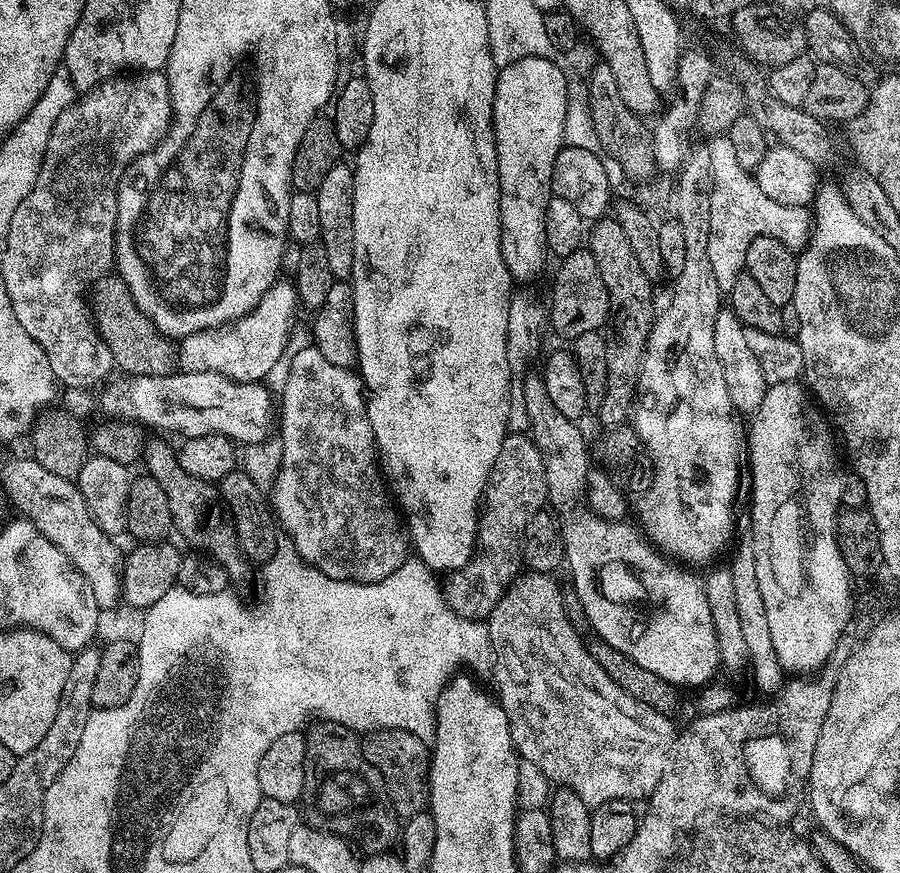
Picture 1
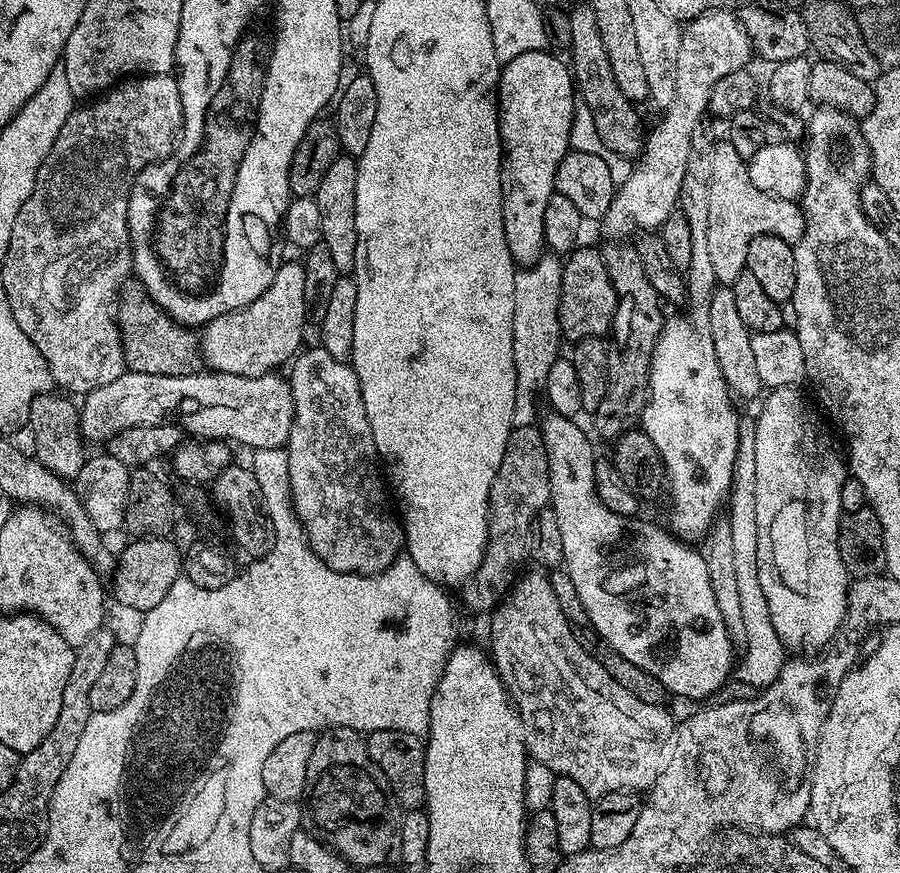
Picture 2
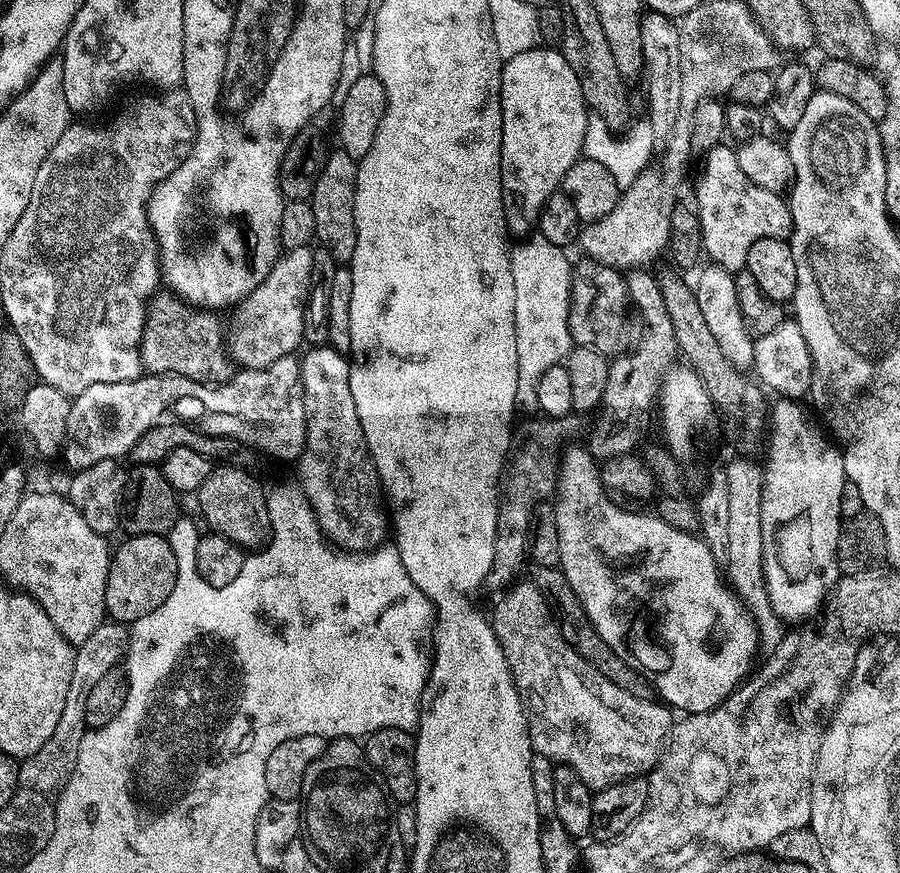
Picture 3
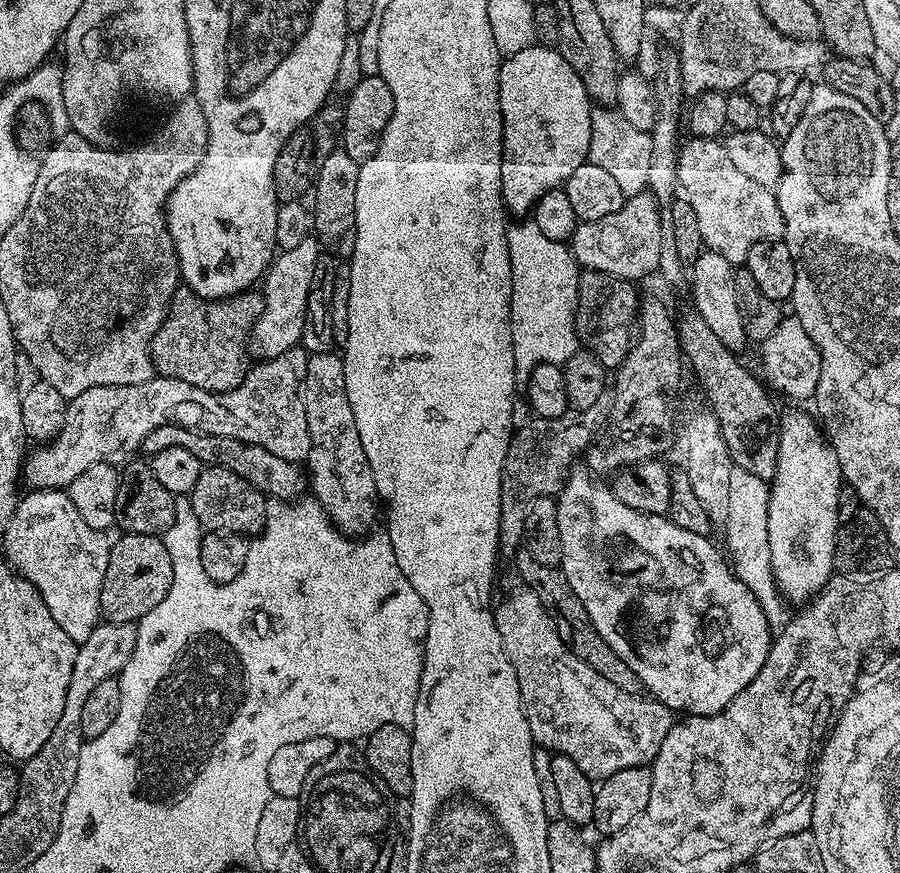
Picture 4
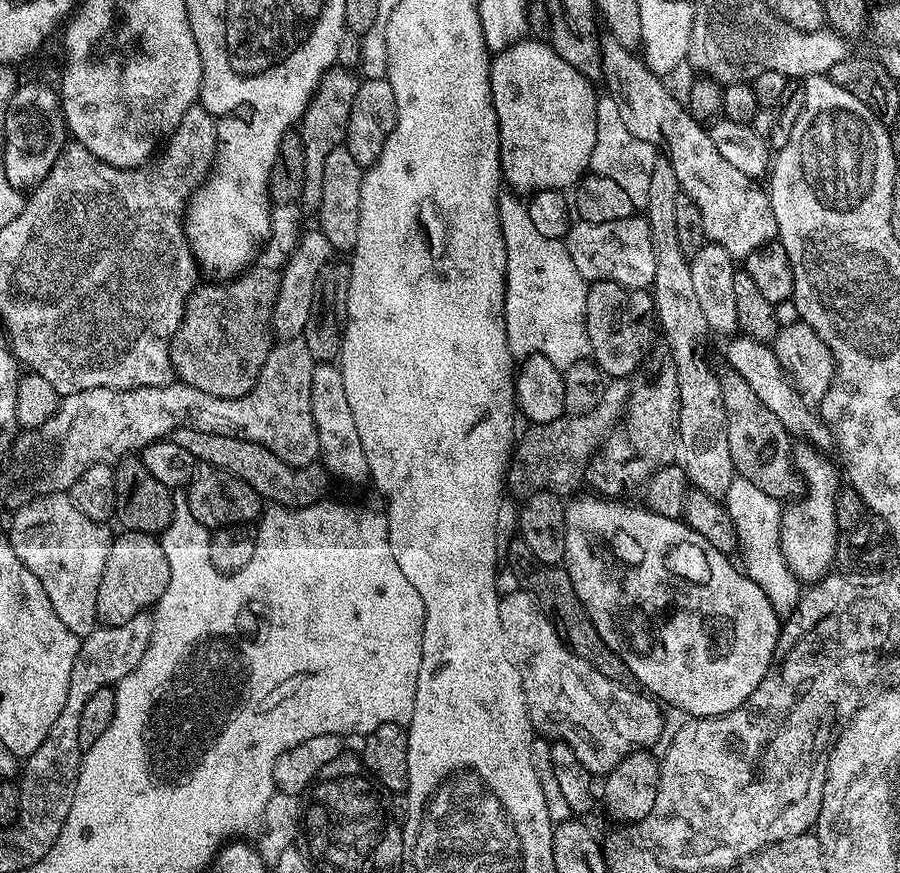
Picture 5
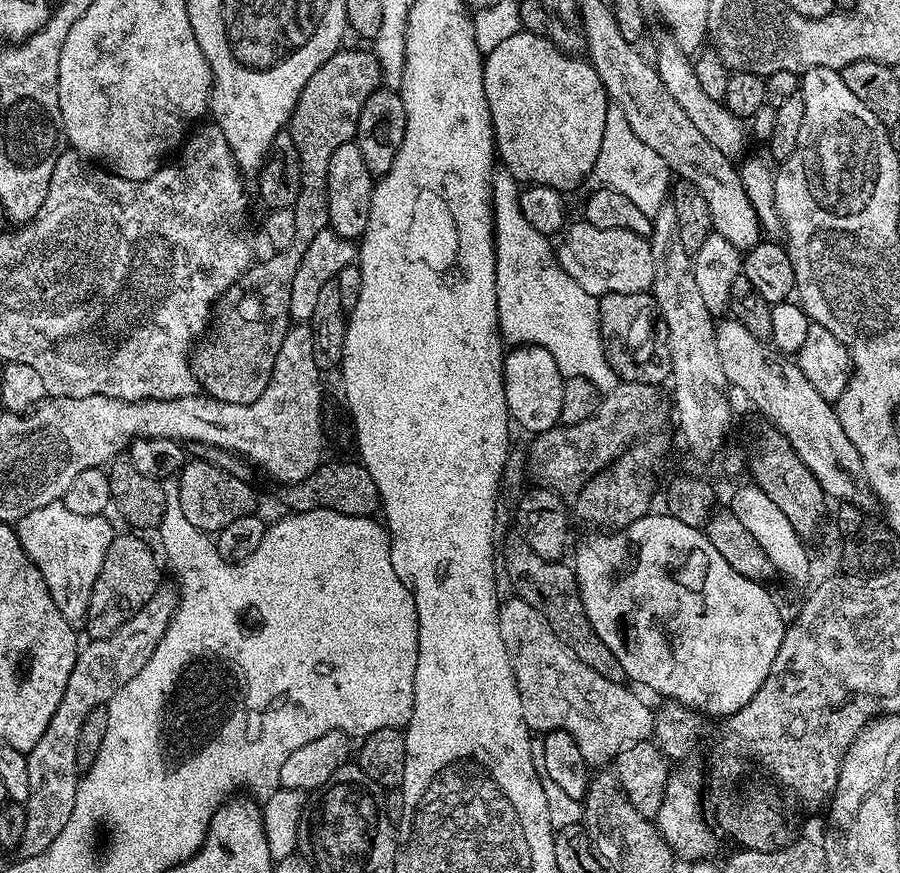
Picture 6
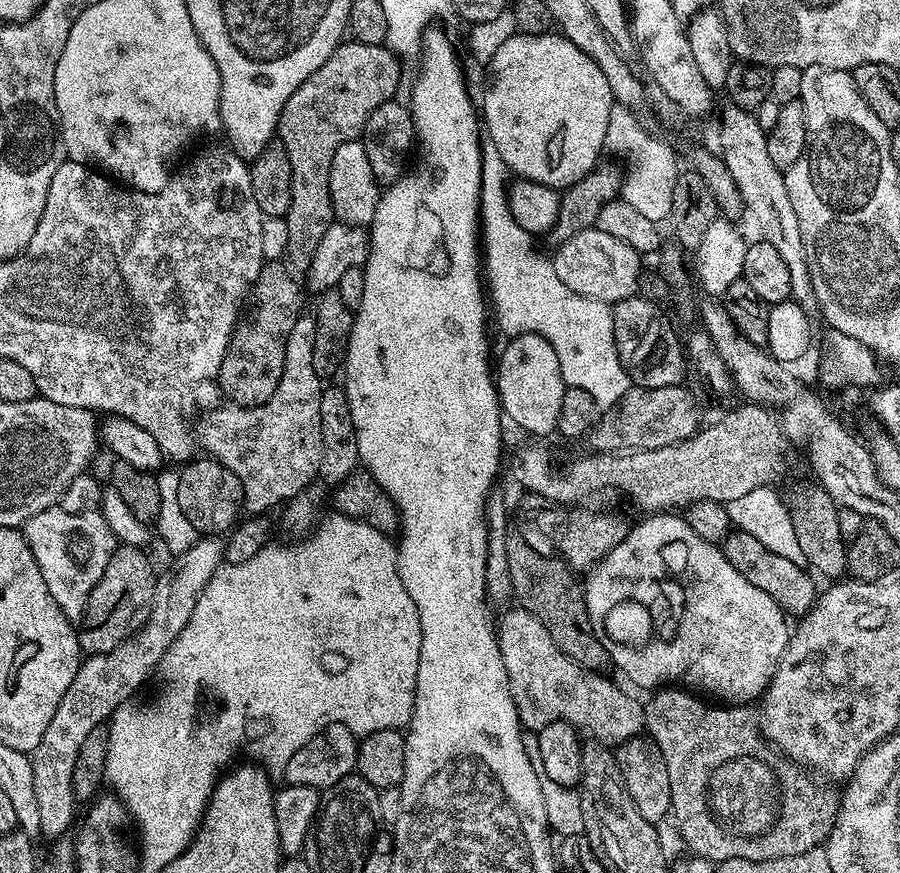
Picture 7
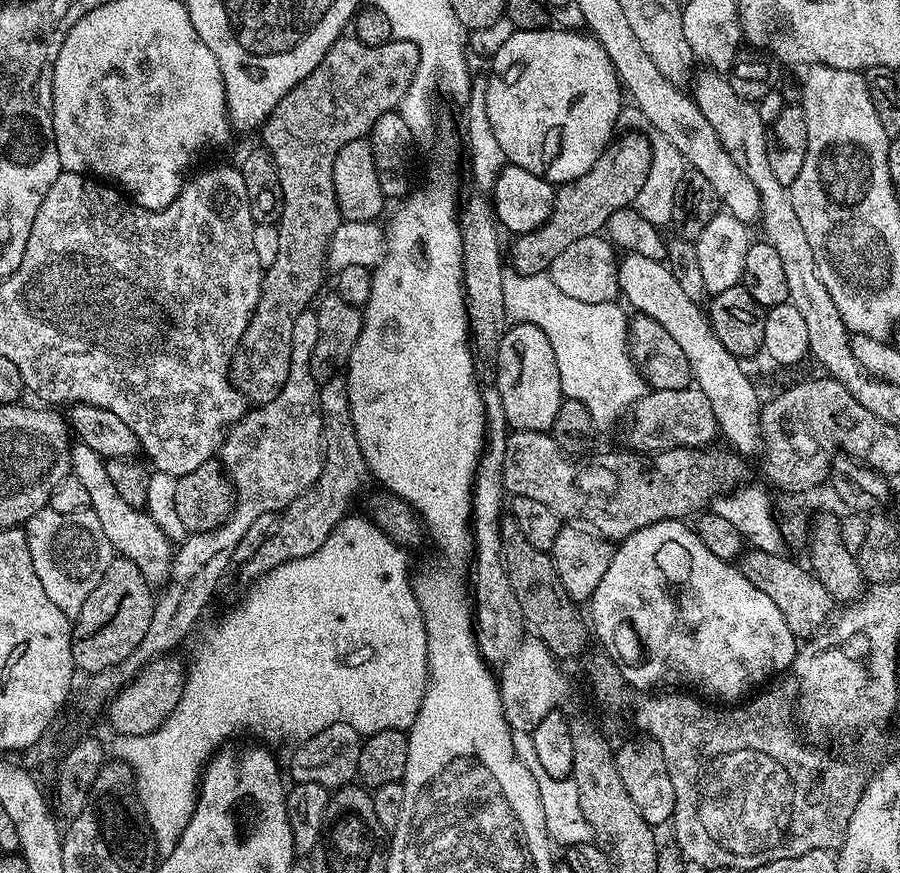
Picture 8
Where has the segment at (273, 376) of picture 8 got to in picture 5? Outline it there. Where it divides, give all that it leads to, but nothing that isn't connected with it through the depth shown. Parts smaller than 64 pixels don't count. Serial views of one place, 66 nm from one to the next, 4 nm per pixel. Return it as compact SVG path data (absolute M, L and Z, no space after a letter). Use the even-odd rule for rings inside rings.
M334 66L320 80L320 84L312 96L312 101L308 103L308 109L304 111L304 117L301 118L298 125L300 141L306 150L306 178L299 199L299 203L305 209L316 210L320 207L322 202L322 166L326 166L326 154L330 154L330 150L341 147L347 141L350 110L354 106L354 98L362 83L361 77L355 71L353 71L354 73L347 72L346 69L340 67ZM249 267L239 276L227 282L208 282L208 285L197 287L196 291L188 298L188 307L184 309L184 320L180 324L180 330L172 339L172 371L178 377L179 383L194 386L194 390L202 390L202 394L210 394L214 398L242 398L258 382L262 370L266 366L266 358L272 353L274 347L273 316L275 314L275 302L279 294L281 273L272 268Z

